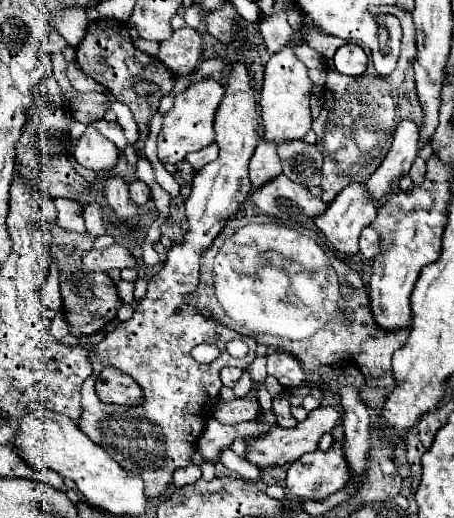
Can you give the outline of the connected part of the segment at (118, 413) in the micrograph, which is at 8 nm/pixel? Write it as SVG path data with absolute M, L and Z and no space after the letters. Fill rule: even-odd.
M234 63L214 121L220 155L214 163L208 163L194 173L192 193L184 205L188 231L182 243L174 243L170 247L162 271L148 281L148 293L134 309L134 315L128 321L118 323L116 329L106 333L98 345L88 349L92 375L82 385L84 413L78 419L78 427L124 471L138 473L144 479L144 493L148 501L160 499L166 493L172 483L174 469L192 465L194 445L218 405L218 391L222 387L218 377L220 369L226 365L246 369L256 357L256 341L250 337L242 337L250 347L248 355L242 359L230 357L224 345L230 339L240 339L240 335L230 327L200 315L188 303L188 295L198 289L202 253L212 245L226 221L240 211L240 205L250 195L248 161L258 145L258 113L250 83L252 77L248 67L244 63ZM200 343L218 345L220 357L210 365L198 365L190 351ZM104 367L114 367L130 375L140 385L144 401L132 407L102 403L96 397L94 381Z

